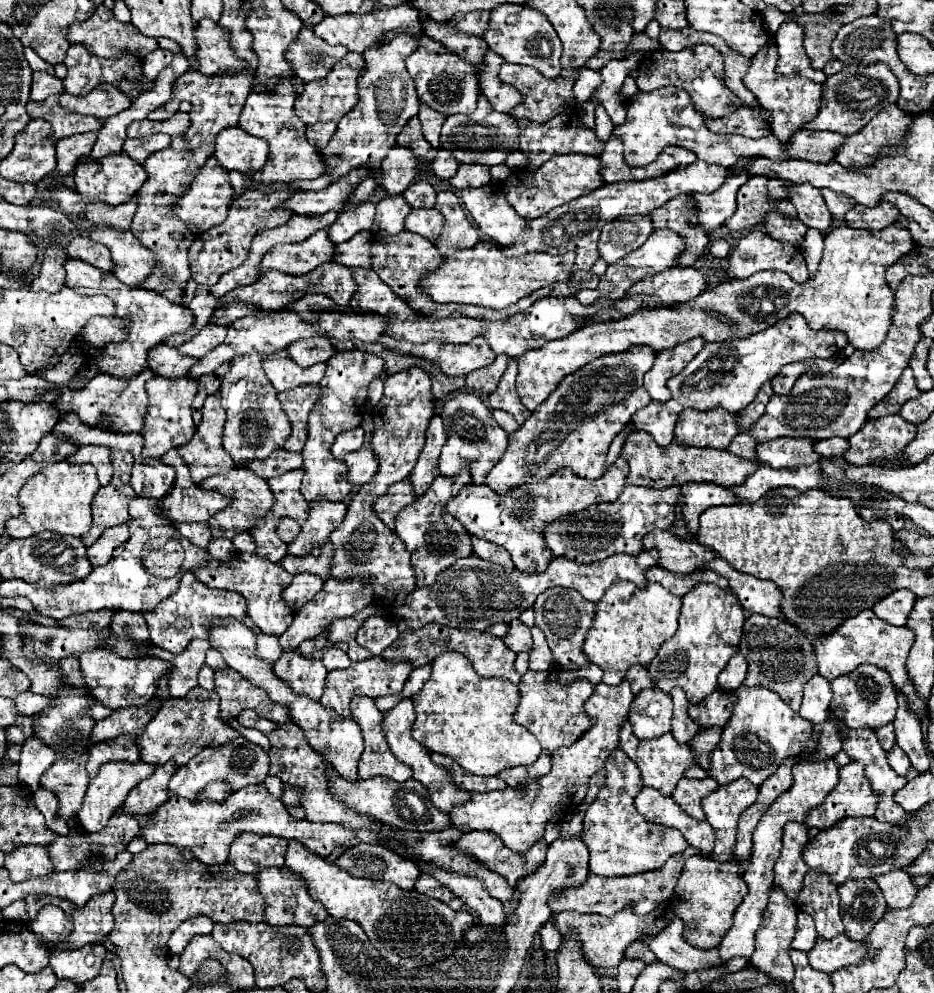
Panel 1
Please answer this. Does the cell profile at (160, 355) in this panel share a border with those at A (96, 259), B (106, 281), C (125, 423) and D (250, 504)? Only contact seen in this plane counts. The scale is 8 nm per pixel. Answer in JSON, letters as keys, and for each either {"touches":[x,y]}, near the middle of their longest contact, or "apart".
{"A":"apart","B":{"touches":[148,351]},"C":{"touches":[151,369]},"D":"apart"}

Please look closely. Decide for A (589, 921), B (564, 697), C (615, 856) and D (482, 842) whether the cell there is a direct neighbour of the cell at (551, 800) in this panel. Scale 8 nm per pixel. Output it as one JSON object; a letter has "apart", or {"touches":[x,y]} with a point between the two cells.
{"A":"apart","B":{"touches":[587,730]},"C":{"touches":[608,756]},"D":{"touches":[504,843]}}

